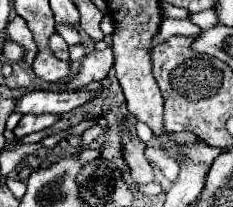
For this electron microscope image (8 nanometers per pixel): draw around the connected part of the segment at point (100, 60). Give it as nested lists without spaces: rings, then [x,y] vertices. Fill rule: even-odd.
[[[106,47],[104,51],[92,51],[84,57],[78,77],[72,79],[70,83],[66,83],[66,87],[78,89],[92,81],[102,81],[108,77],[108,71],[112,69],[112,65],[114,65],[114,51],[110,47]]]

